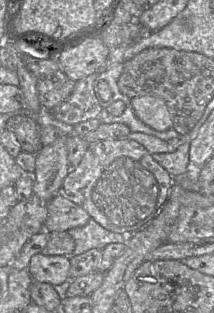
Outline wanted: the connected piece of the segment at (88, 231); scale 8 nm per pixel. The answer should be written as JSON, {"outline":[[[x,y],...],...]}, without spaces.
{"outline":[[[93,218],[85,226],[70,229],[68,233],[75,240],[75,249],[71,257],[94,248],[104,249],[112,243],[126,243],[128,240],[128,235],[109,231]]]}

